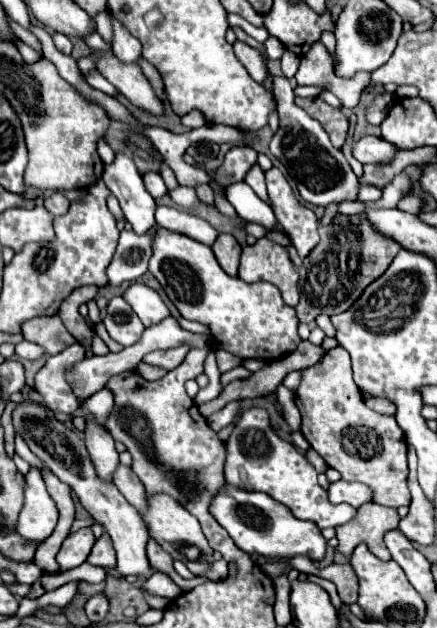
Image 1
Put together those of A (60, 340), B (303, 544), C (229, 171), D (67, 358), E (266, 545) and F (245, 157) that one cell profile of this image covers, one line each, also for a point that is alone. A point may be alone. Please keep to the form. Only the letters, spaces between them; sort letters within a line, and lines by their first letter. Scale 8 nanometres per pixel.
A
B E
C F
D

